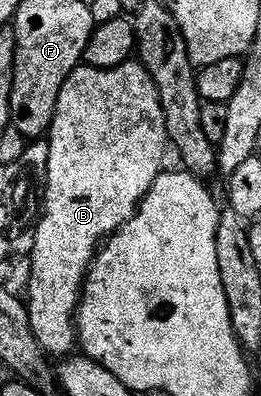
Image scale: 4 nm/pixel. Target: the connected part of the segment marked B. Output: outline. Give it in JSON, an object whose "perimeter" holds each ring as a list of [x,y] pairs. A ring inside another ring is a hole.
{"perimeter":[[[138,61],[121,63],[112,69],[96,69],[95,67],[79,65],[68,77],[68,81],[64,81],[64,85],[60,89],[60,97],[56,101],[56,113],[48,132],[49,139],[50,152],[46,155],[46,207],[44,203],[37,222],[38,228],[36,229],[34,249],[28,256],[28,262],[30,262],[30,299],[28,298],[28,306],[30,320],[32,321],[32,333],[36,333],[36,341],[40,341],[42,350],[50,357],[55,357],[54,355],[66,357],[76,347],[76,316],[78,305],[82,301],[82,284],[86,282],[86,274],[90,272],[90,265],[94,262],[95,255],[98,254],[102,244],[138,212],[142,199],[152,189],[156,177],[162,174],[164,170],[162,162],[166,159],[168,140],[166,137],[164,109],[162,108],[160,93],[158,92],[158,86],[154,83],[154,78],[148,74],[146,68]]]}

